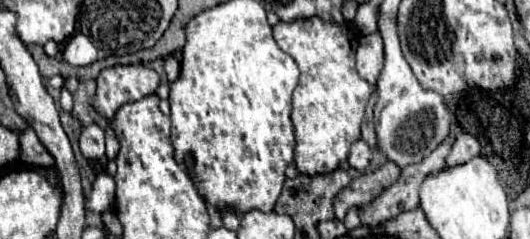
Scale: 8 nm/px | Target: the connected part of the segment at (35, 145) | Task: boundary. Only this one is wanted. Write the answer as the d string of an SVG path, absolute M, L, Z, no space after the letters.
M31 127L21 133L21 147L23 147L21 151L23 161L31 165L41 165L41 167L55 167L53 155L43 147L43 143L39 141L39 137Z

